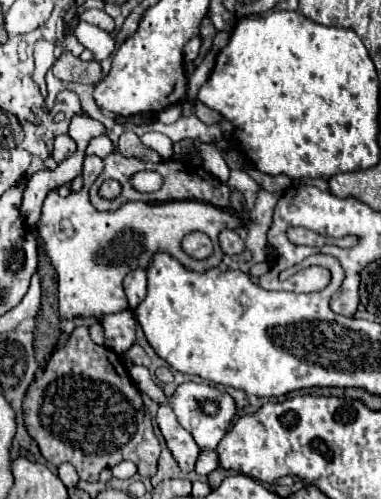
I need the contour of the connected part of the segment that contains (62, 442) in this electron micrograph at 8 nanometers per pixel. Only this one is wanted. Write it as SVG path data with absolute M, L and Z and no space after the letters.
M84 325L74 329L66 345L60 347L54 357L50 357L42 375L40 373L36 375L36 379L26 391L22 409L24 409L26 429L32 435L32 439L38 443L44 459L54 463L56 467L70 461L76 467L80 479L98 481L98 475L104 467L114 467L122 459L132 461L142 477L152 477L156 473L160 443L154 435L150 415L144 409L142 395L132 383L122 357L104 345L96 345L90 339L88 327Z

